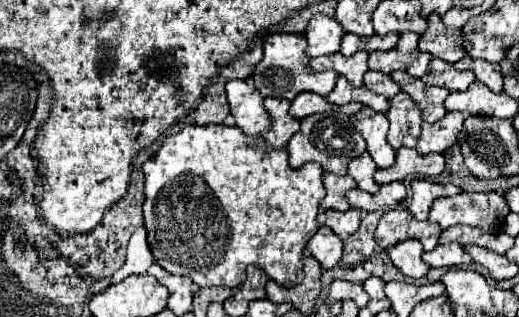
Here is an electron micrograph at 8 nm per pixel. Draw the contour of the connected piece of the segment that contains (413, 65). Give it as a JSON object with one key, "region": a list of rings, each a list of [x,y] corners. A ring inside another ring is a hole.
{"region":[[[405,32],[399,36],[399,42],[393,50],[387,52],[371,52],[369,54],[369,68],[391,74],[393,70],[403,70],[415,78],[421,78],[427,72],[431,62],[431,54],[425,54],[417,48],[419,36],[413,32]]]}

